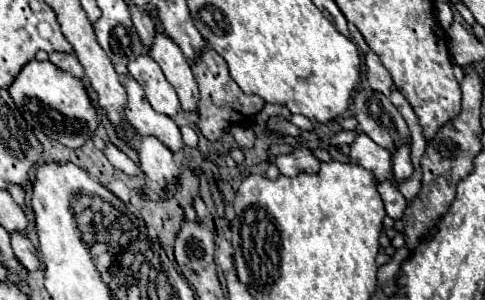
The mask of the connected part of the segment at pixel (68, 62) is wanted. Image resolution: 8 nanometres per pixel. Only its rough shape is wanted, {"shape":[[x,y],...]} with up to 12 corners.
{"shape":[[52,52],[50,62],[74,78],[84,78],[84,68],[74,54]]}

